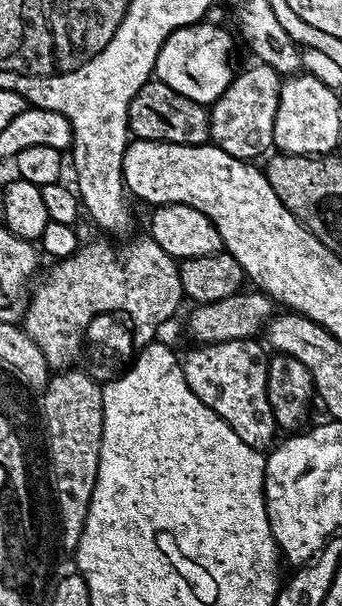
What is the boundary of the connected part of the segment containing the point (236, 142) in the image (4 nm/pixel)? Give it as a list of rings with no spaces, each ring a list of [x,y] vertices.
[[[260,62],[254,65],[240,75],[238,73],[209,108],[210,141],[235,159],[250,162],[261,155],[264,157],[274,145],[273,121],[282,86],[282,77],[274,68]]]

